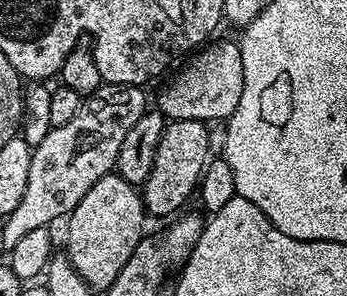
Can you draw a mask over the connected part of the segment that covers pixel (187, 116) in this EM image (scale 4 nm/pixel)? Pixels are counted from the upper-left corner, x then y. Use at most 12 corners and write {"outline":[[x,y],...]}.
{"outline":[[240,44],[196,50],[160,91],[168,120],[228,120],[243,95]]}

